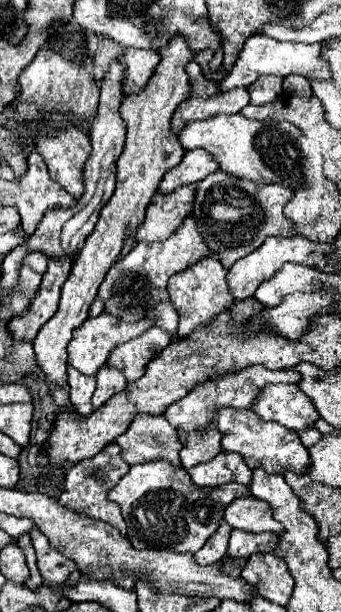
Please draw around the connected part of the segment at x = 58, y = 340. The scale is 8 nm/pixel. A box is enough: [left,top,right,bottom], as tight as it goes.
[34,33,194,389]

